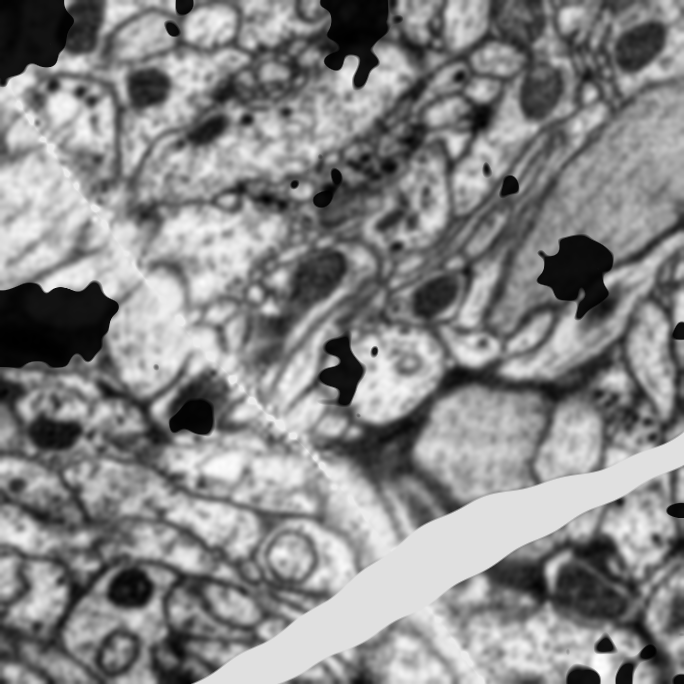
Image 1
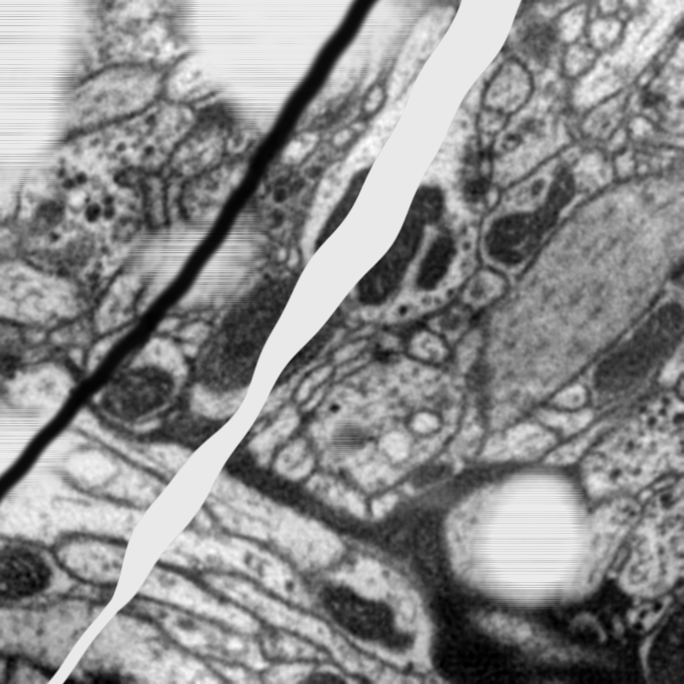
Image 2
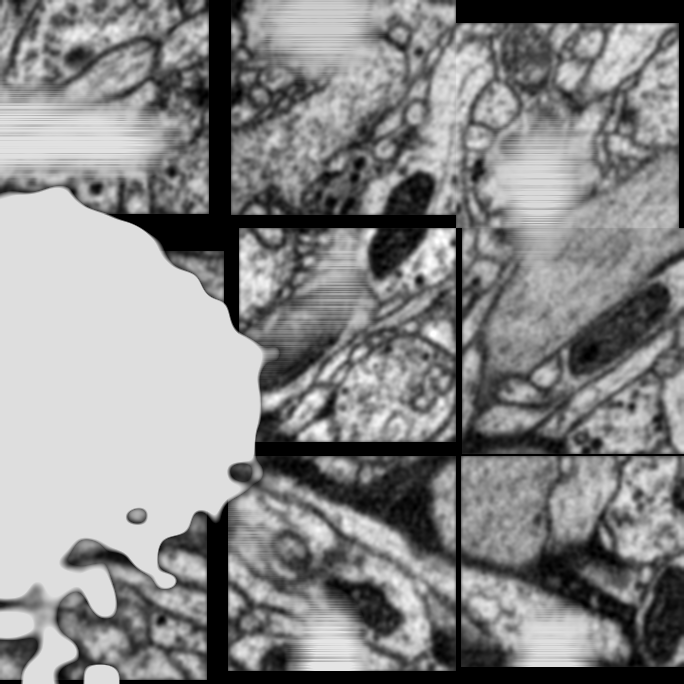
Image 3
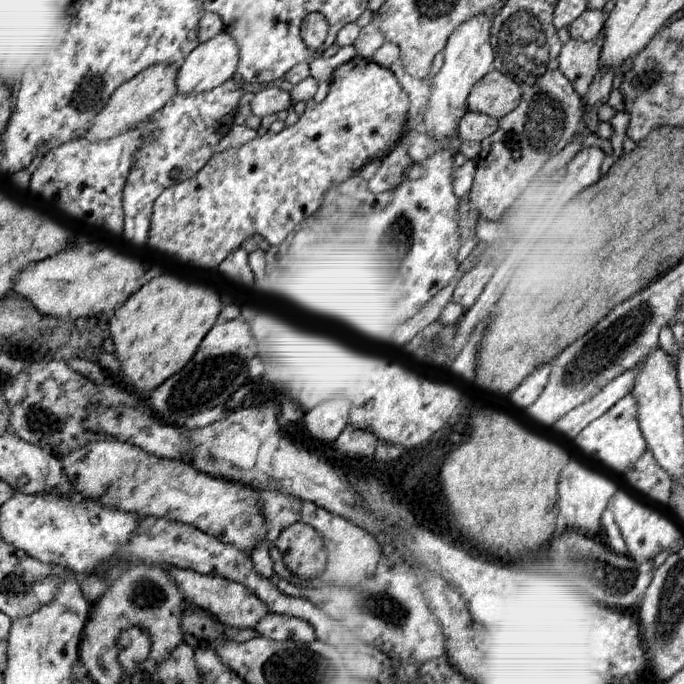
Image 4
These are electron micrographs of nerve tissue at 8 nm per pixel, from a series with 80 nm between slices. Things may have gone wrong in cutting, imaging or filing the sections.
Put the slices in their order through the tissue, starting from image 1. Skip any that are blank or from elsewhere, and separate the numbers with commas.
1, 4, 3, 2

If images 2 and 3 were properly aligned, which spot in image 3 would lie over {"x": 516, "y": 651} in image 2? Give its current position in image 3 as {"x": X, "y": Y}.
{"x": 510, "y": 628}

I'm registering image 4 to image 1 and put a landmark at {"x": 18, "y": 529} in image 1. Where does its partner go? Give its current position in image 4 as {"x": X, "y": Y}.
{"x": 27, "y": 529}

